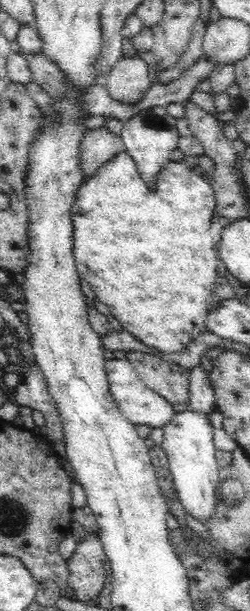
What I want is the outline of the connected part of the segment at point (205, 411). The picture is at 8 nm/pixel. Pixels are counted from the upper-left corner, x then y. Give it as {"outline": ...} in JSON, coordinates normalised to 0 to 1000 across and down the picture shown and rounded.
{"outline":[[[796,599],[768,602],[752,619],[752,669],[788,679],[832,684],[860,671],[860,645],[840,632],[836,612]]]}

